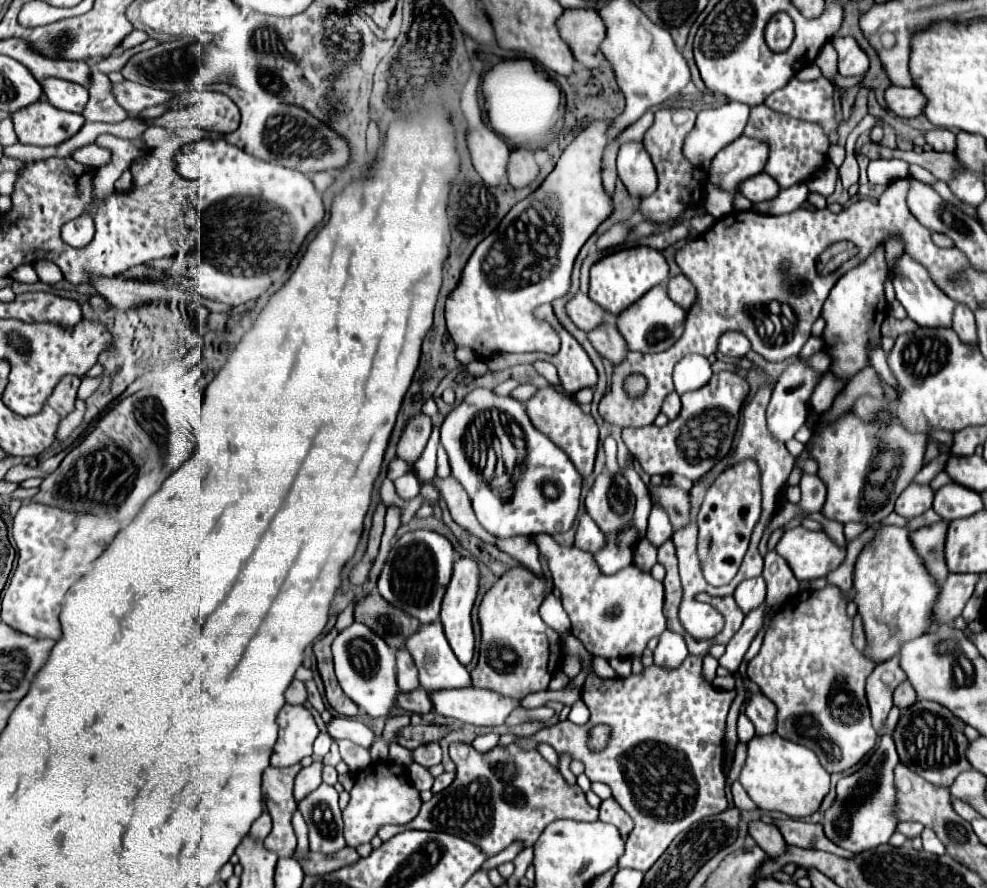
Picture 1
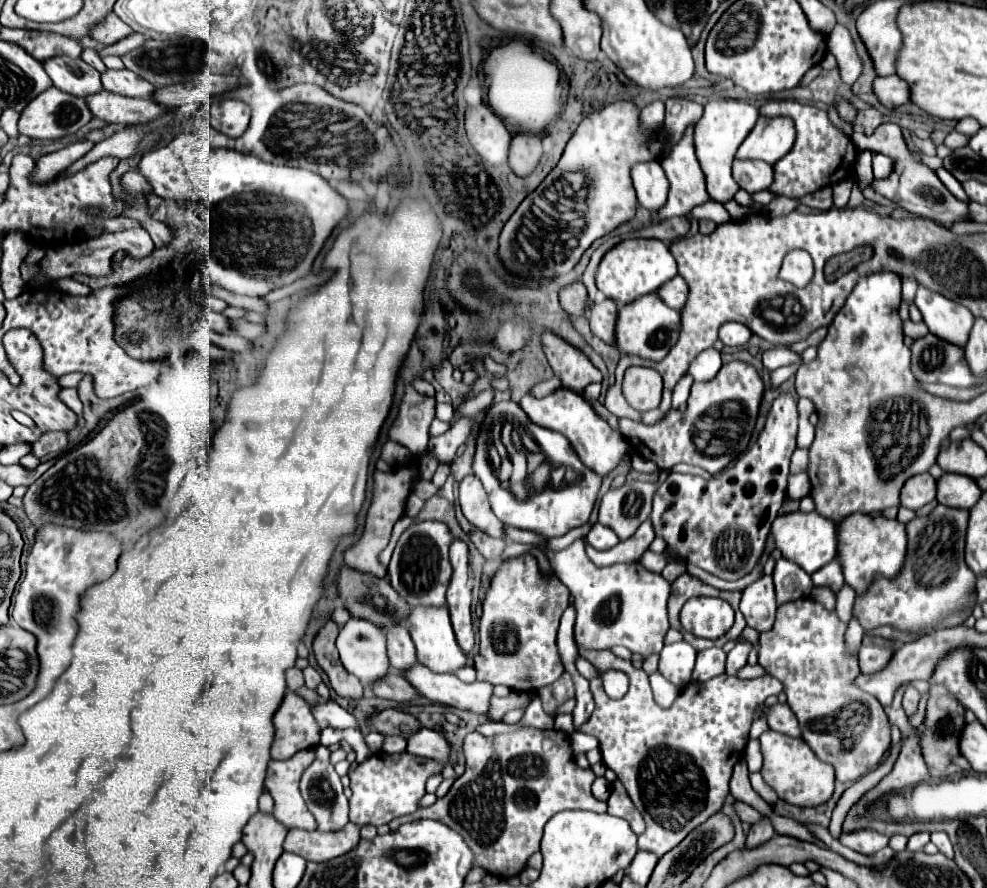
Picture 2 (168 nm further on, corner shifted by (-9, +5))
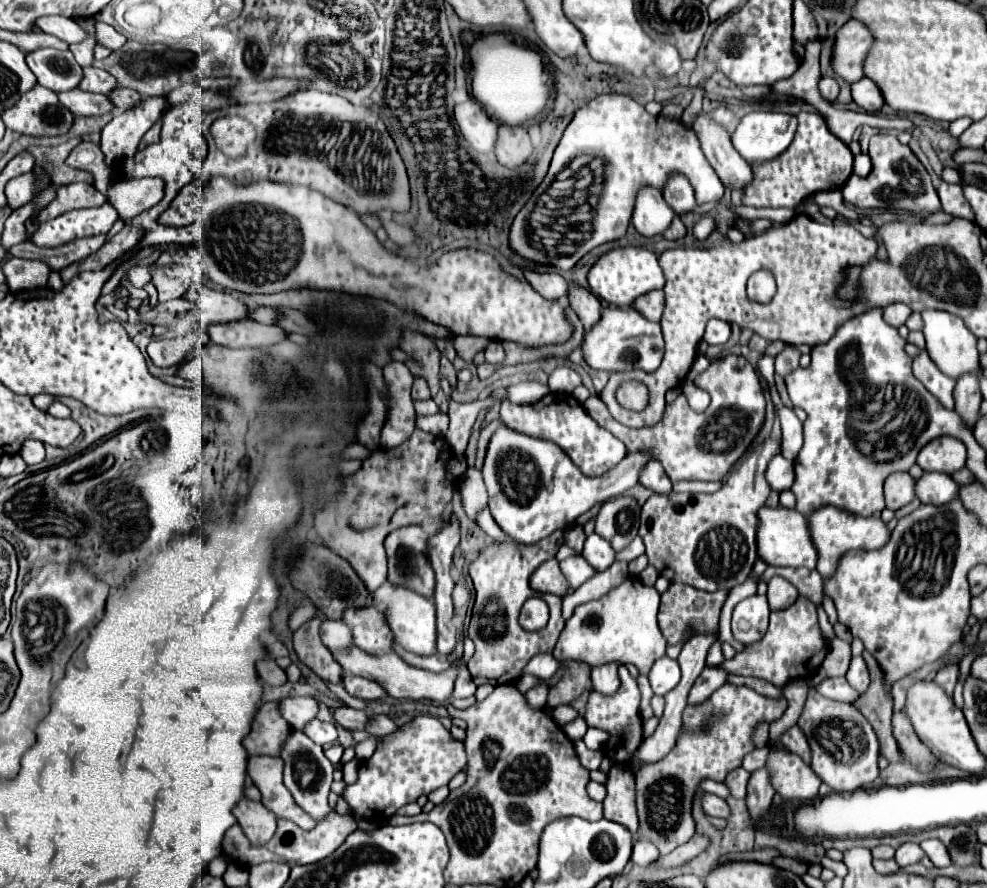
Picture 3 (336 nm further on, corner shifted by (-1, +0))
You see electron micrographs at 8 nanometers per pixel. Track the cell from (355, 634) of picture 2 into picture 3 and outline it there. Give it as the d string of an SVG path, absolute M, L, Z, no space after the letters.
M324 620L320 626L322 642L330 650L344 650L352 646L352 634L348 632L348 626L342 620Z

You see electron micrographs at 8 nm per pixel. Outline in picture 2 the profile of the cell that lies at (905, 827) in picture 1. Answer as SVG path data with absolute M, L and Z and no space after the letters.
M914 833L912 837L910 837L910 841L908 841L908 849L912 849L912 851L920 851L926 843L930 841L930 833Z

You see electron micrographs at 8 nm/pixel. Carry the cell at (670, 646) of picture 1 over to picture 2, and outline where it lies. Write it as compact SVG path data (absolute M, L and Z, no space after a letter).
M682 639L678 643L664 645L664 649L660 651L660 673L674 685L682 687L692 677L694 661L696 649L688 641Z

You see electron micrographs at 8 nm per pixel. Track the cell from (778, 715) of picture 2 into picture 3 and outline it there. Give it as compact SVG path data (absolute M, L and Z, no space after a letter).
M792 726L790 730L786 730L784 734L782 734L782 744L790 750L790 752L794 752L794 754L798 754L806 764L810 764L810 748L806 748L806 736L804 736L804 732L798 728L798 726Z

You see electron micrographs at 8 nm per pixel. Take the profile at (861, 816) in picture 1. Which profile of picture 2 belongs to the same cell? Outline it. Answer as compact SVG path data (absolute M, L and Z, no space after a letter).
M856 829L850 833L840 833L840 843L844 843L846 847L858 851L858 853L868 853L872 855L878 849L884 849L888 845L890 837L882 835L874 829Z

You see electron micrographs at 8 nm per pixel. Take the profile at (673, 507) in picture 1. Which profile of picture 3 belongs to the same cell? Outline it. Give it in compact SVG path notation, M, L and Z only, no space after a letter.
M768 438L732 468L722 488L714 494L690 494L690 492L686 494L672 492L668 496L652 494L640 512L640 536L646 544L646 556L650 560L650 566L654 566L656 572L668 578L670 582L690 584L706 592L732 590L734 586L742 584L750 576L752 564L758 558L756 554L756 526L758 526L756 512L760 506L764 506L770 494L770 486L764 478L764 472L766 472L770 458L778 452L780 452L780 444L774 438Z

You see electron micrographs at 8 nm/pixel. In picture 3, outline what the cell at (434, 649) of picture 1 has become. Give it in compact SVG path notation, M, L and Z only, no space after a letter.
M386 580L378 590L374 590L372 598L376 604L384 604L386 608L384 616L392 632L392 642L398 642L404 650L420 656L436 654L436 608L430 598L424 598L404 586L394 586L390 580Z

